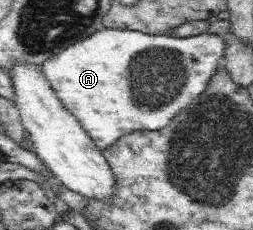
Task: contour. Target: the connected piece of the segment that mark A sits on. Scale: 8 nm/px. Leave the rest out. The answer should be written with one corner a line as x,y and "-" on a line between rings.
103,28
83,42
51,56
41,64
47,81
64,108
77,117
93,142
105,150
119,138
133,131
165,128
179,112
194,104
207,89
207,84
222,66
228,42
217,34
197,34
189,38
164,34
144,34
137,30

